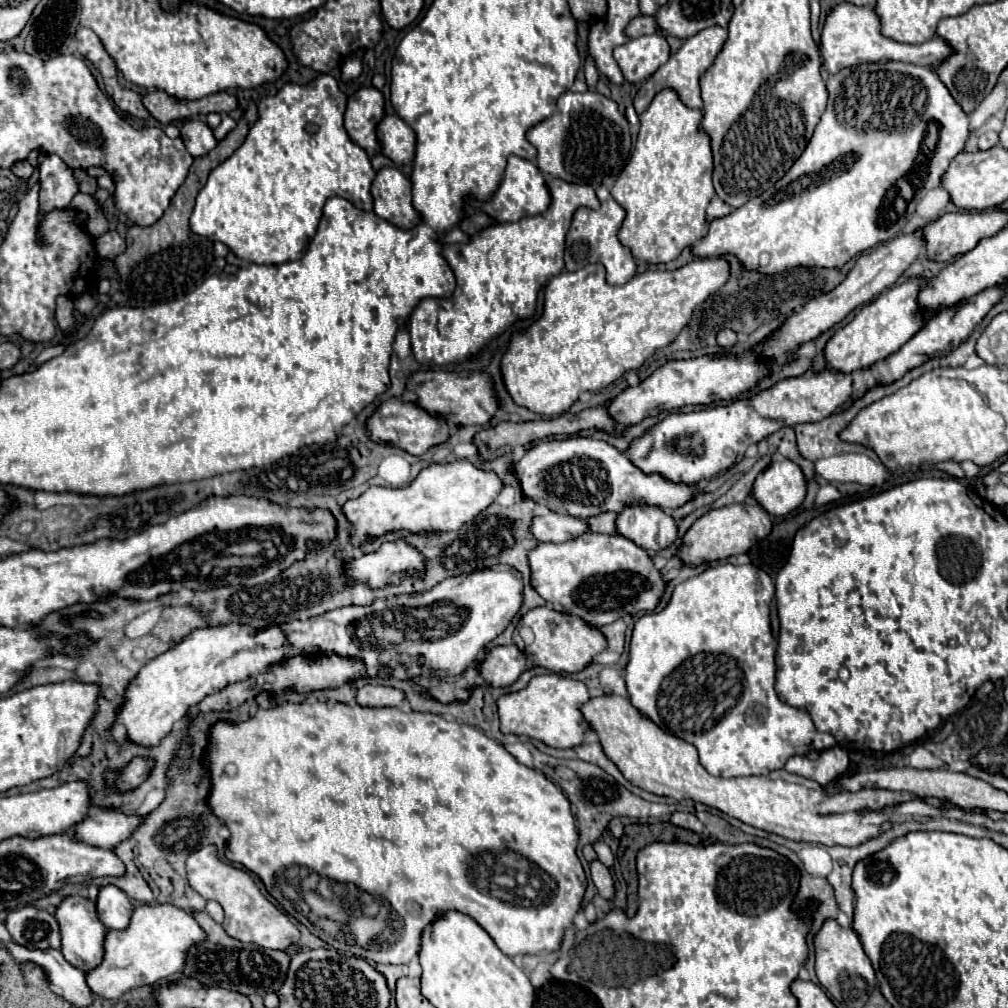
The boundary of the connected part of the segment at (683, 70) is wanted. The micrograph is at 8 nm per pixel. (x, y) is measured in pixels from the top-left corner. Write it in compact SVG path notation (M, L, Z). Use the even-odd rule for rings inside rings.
M709 27L709 29L699 31L697 35L689 37L689 39L681 45L681 49L679 49L675 55L671 55L669 61L667 61L663 67L659 67L659 69L645 81L645 85L641 85L641 89L637 91L637 97L635 97L635 111L641 115L641 113L649 107L651 99L655 97L655 93L661 91L663 87L675 89L675 91L679 93L681 101L683 101L687 107L693 107L693 109L703 107L699 79L701 79L701 75L713 65L713 61L717 59L721 47L725 45L725 39L727 39L727 27Z

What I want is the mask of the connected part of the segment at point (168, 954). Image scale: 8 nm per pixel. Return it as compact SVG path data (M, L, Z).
M165 903L165 905L141 905L133 911L131 925L125 931L107 931L105 959L99 967L87 973L87 985L95 995L105 999L119 999L123 993L153 985L159 979L167 979L173 973L181 973L185 967L185 955L189 947L197 947L205 941L205 931L193 919L191 913Z

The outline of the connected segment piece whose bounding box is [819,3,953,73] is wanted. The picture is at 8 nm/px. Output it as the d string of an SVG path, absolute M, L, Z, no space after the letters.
M841 3L837 5L831 15L825 21L823 33L821 33L821 57L823 57L823 69L829 73L837 73L845 67L853 67L859 63L877 63L877 61L905 61L905 63L915 63L915 65L925 65L925 67L939 67L949 55L953 55L953 47L941 39L933 37L925 43L909 45L909 43L899 43L895 39L883 37L881 35L881 21L879 15L875 13L873 7L857 7L851 3Z

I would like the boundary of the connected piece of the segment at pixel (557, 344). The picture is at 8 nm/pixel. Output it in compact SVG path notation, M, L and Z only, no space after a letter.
M723 257L695 259L675 271L643 271L625 285L609 285L601 263L585 265L579 271L563 271L545 287L543 315L523 333L513 335L509 351L501 359L507 391L517 405L541 415L565 413L583 391L597 391L623 373L639 369L657 349L667 347L689 323L695 307L705 303L729 279L729 263Z

